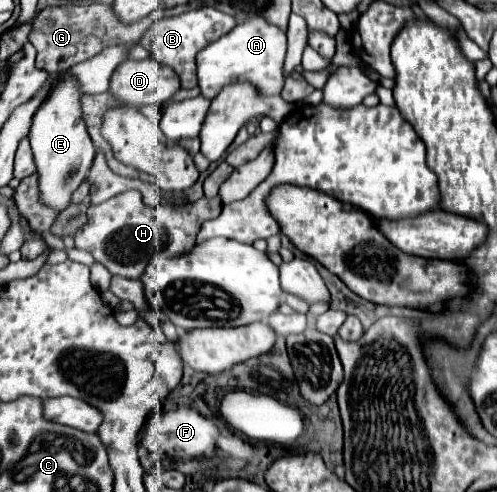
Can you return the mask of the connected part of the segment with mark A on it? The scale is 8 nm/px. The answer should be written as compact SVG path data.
M252 16L246 20L240 20L232 32L222 36L220 40L208 44L202 52L198 52L196 66L198 66L198 88L200 96L212 100L222 86L234 84L234 82L248 82L256 88L260 96L276 96L282 92L284 86L284 64L286 54L286 34L276 28L274 24L266 22L262 16Z

